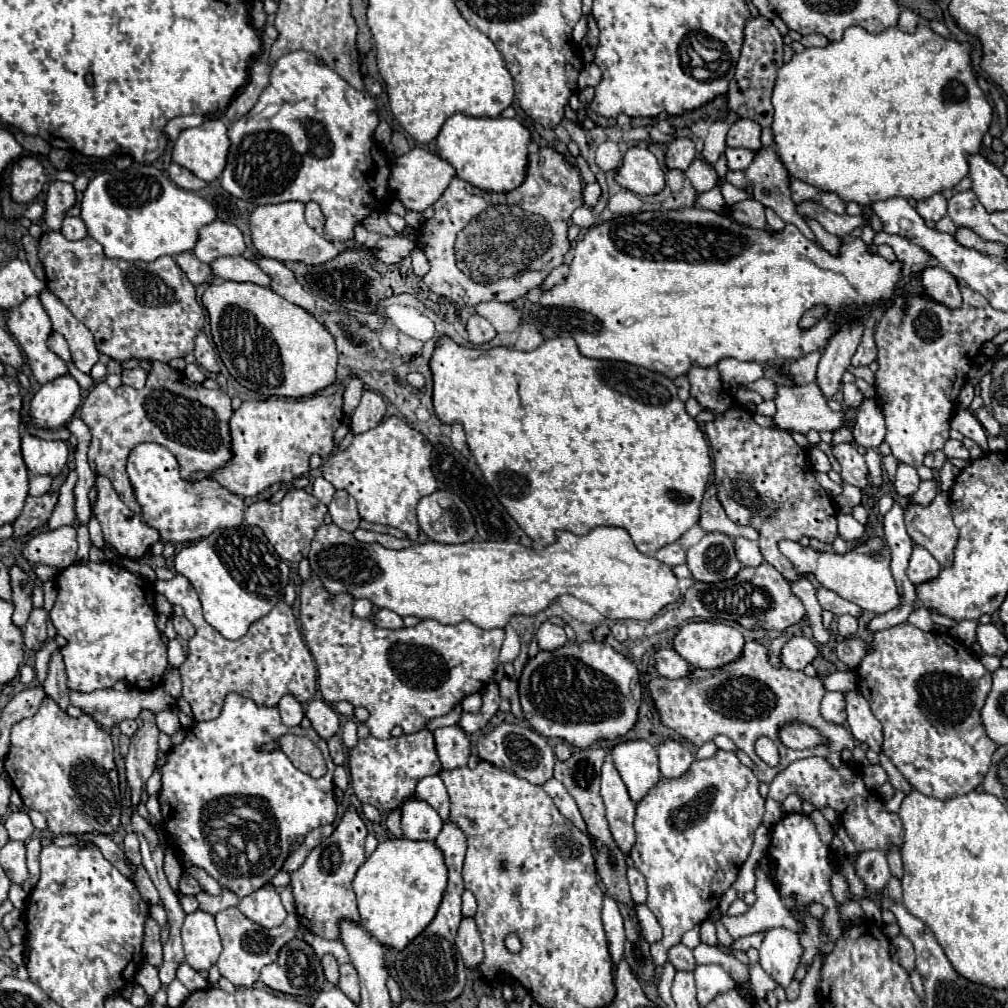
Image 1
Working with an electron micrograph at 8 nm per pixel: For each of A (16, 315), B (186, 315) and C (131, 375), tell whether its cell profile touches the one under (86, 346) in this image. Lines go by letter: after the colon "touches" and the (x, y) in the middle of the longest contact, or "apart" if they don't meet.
A: touches (46, 312)
B: touches (75, 317)
C: apart

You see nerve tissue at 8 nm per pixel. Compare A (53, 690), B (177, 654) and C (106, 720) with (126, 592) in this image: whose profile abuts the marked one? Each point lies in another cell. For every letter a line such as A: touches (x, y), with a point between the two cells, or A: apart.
A: touches (64, 669)
B: touches (166, 655)
C: touches (91, 691)

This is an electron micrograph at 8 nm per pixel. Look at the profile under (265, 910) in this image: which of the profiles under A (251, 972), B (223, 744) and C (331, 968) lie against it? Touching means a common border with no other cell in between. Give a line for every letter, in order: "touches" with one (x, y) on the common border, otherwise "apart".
A: touches (256, 922)
B: touches (251, 892)
C: apart

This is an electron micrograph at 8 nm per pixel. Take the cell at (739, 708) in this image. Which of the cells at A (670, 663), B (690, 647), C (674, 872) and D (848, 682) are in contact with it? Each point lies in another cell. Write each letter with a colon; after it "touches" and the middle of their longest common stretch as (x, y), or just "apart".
A: touches (675, 678)
B: touches (723, 664)
C: touches (756, 776)
D: touches (823, 684)

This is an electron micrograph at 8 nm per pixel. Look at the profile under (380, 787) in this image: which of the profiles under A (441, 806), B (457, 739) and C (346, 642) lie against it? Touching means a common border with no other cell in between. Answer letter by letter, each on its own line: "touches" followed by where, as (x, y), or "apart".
A: touches (422, 778)
B: touches (436, 751)
C: touches (379, 738)

